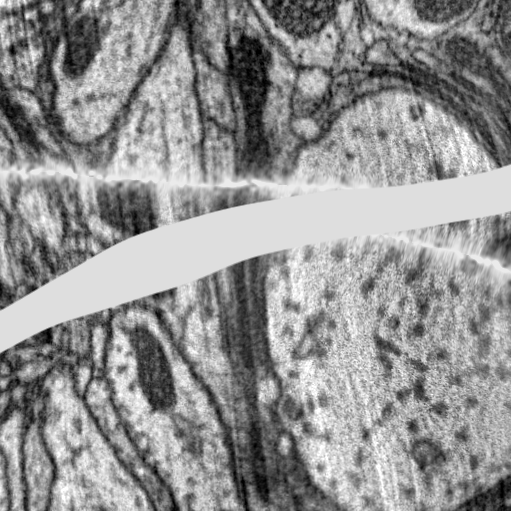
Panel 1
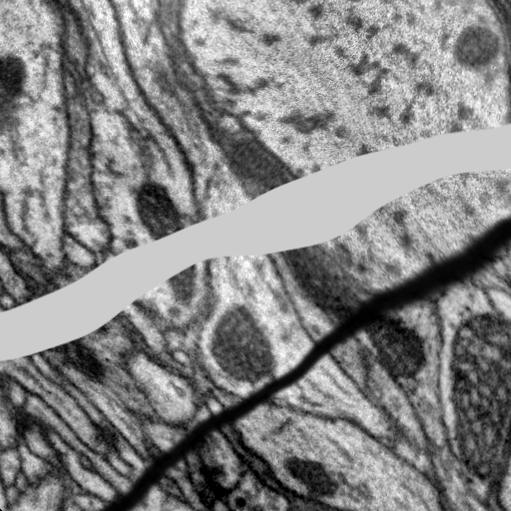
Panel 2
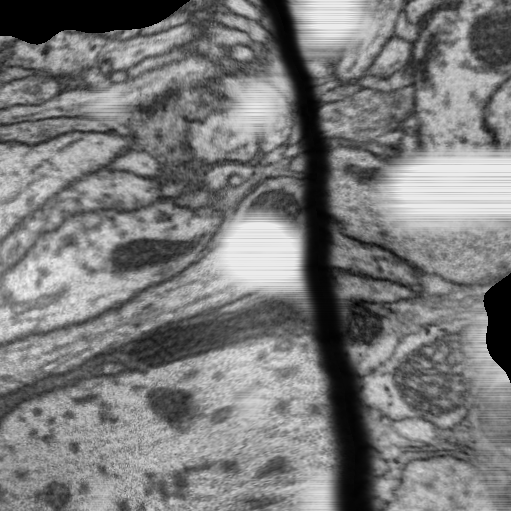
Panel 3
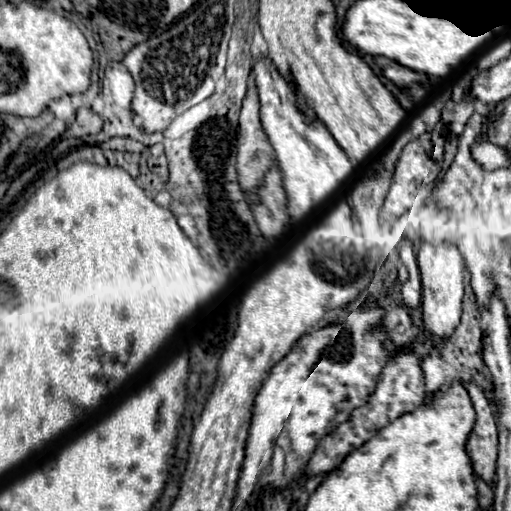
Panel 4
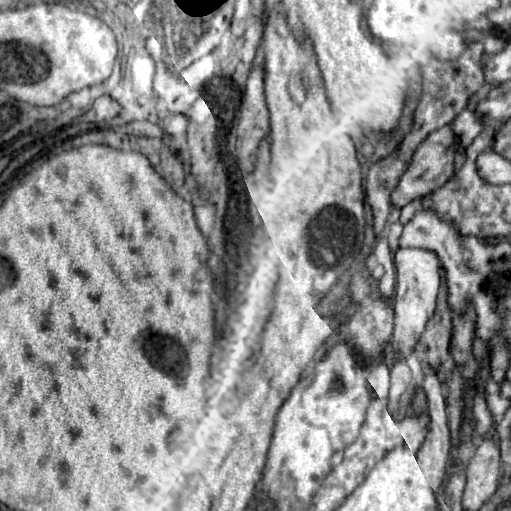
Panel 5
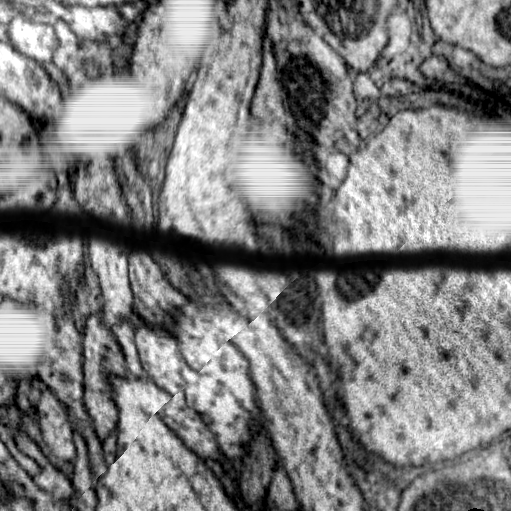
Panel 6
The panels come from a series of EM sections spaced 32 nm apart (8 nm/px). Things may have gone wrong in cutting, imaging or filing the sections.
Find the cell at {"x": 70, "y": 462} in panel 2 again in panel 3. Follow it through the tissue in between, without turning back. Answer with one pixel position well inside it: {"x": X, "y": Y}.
{"x": 241, "y": 6}

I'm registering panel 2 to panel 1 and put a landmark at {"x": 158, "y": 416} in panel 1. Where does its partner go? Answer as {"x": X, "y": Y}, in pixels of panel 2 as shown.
{"x": 134, "y": 182}

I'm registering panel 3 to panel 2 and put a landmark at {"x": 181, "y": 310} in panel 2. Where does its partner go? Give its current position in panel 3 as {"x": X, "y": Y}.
{"x": 213, "y": 219}

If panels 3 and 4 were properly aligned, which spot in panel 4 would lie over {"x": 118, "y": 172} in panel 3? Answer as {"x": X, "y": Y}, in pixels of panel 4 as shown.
{"x": 425, "y": 381}

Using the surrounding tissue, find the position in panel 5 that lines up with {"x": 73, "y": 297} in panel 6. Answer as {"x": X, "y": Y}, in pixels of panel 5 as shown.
{"x": 452, "y": 346}

